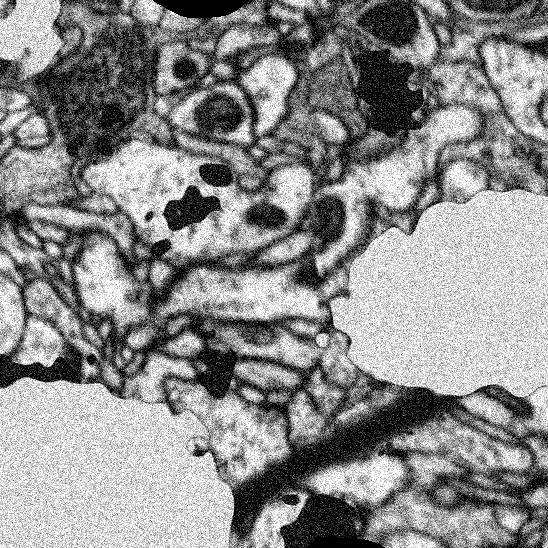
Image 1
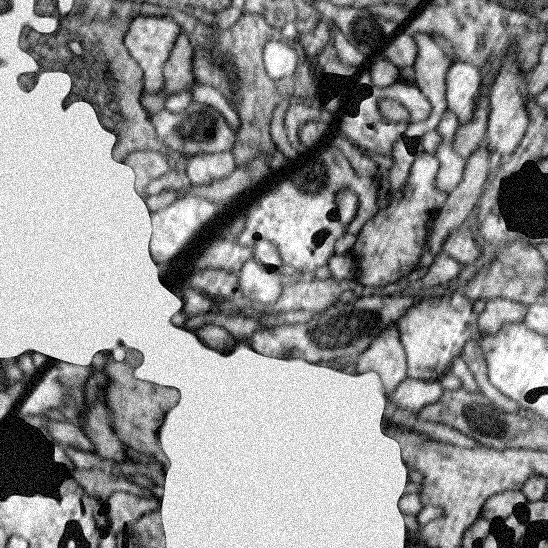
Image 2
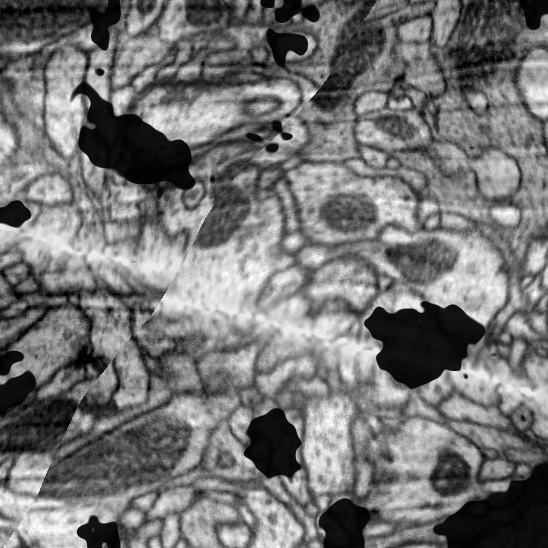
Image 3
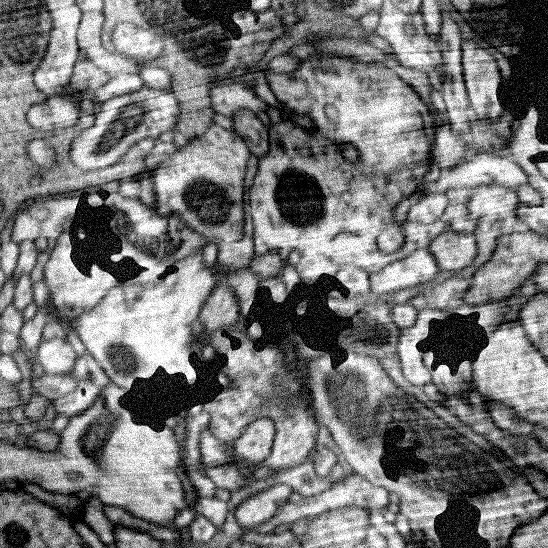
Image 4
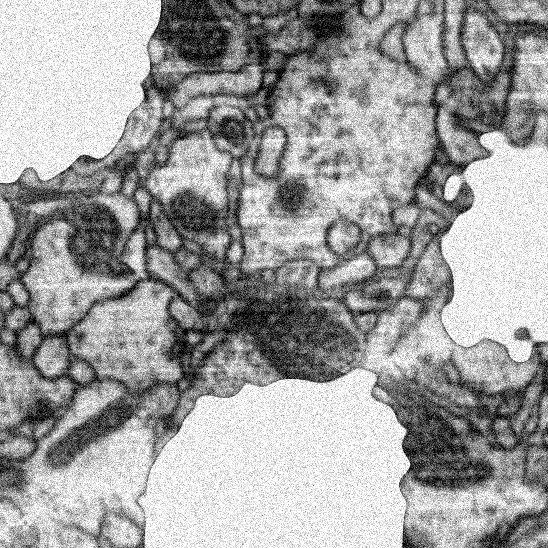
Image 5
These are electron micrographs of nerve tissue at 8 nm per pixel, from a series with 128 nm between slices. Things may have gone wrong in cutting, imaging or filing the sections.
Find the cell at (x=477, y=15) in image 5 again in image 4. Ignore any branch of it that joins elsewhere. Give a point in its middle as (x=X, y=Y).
(x=482, y=73)

